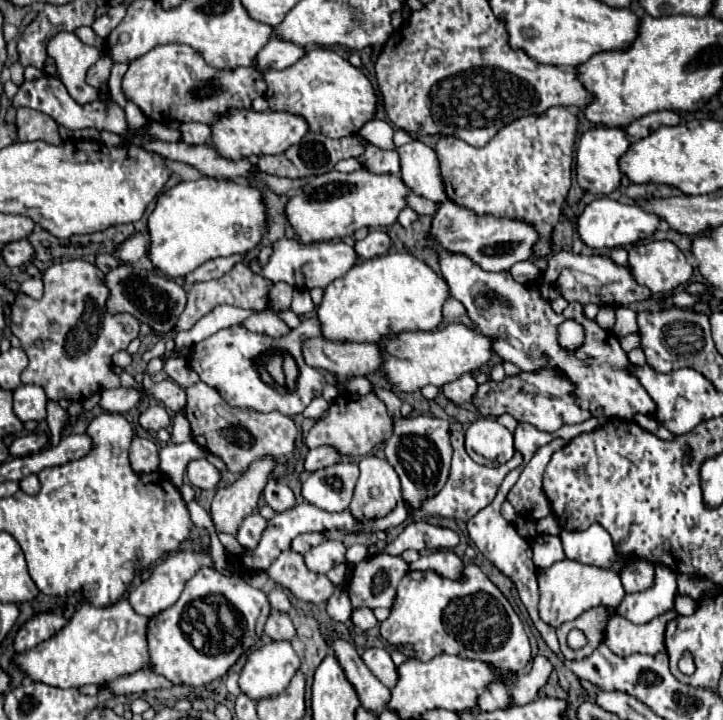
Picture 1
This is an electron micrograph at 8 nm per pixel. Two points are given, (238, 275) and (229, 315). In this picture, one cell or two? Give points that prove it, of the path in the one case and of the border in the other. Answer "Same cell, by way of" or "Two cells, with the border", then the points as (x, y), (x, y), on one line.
Two cells, with the border (177, 332), (190, 330), (203, 316), (206, 316), (213, 308), (220, 305), (238, 306), (239, 308), (254, 310), (255, 312)

